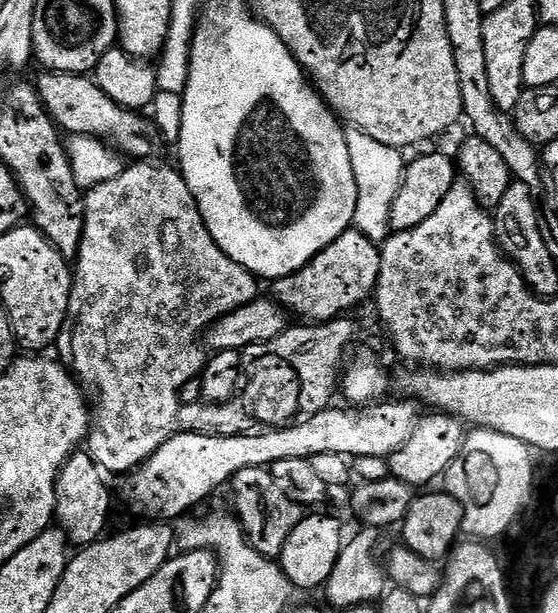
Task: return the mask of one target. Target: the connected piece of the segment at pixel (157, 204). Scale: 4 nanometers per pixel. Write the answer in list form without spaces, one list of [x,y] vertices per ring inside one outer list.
[[[137,160],[132,164],[126,165],[115,180],[107,180],[98,186],[88,187],[84,195],[85,200],[85,223],[83,224],[83,236],[77,249],[75,259],[75,269],[73,270],[73,291],[69,297],[69,316],[67,319],[71,329],[69,334],[69,358],[73,361],[71,370],[74,375],[86,387],[90,386],[93,390],[98,390],[97,410],[91,414],[91,433],[87,439],[87,452],[101,467],[102,471],[110,475],[128,475],[137,469],[143,462],[146,462],[171,436],[179,434],[208,434],[210,433],[209,424],[221,426],[227,424],[229,418],[219,412],[219,405],[212,405],[200,402],[195,405],[187,405],[180,398],[183,384],[192,378],[200,378],[202,370],[206,366],[207,354],[197,341],[202,341],[203,335],[208,331],[213,323],[218,322],[223,316],[251,304],[259,296],[258,279],[247,268],[235,264],[215,244],[207,224],[197,207],[195,196],[191,196],[191,188],[187,188],[187,180],[182,176],[180,169],[176,165],[164,166],[161,160]]]

